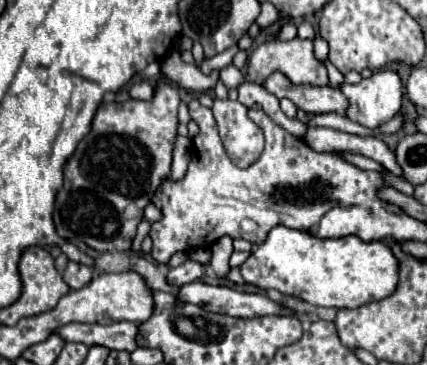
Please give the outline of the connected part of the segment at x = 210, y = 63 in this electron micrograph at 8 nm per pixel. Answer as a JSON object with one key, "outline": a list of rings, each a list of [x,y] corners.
{"outline":[[[232,46],[232,48],[224,50],[224,52],[220,52],[220,54],[212,56],[212,58],[202,60],[202,64],[200,64],[202,74],[210,74],[210,72],[214,72],[214,70],[222,70],[222,68],[230,66],[230,64],[232,64],[232,58],[234,58],[236,52],[238,52],[238,46]]]}

